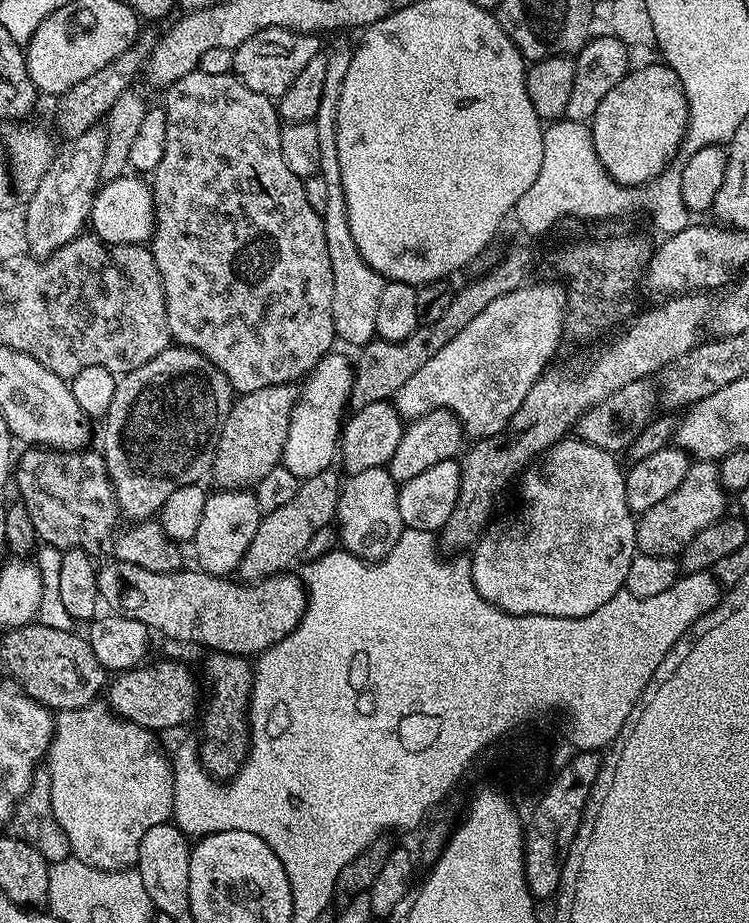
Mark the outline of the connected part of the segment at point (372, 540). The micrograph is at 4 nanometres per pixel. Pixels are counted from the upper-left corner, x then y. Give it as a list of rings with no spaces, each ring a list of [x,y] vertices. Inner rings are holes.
[[[387,467],[353,472],[343,481],[334,521],[343,551],[375,562],[383,560],[390,550],[394,550],[404,528],[402,514],[398,514],[399,493],[398,481],[388,473]]]

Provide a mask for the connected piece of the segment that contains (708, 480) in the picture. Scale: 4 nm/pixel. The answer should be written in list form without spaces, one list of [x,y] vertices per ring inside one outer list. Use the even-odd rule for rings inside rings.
[[[697,459],[689,463],[686,470],[686,478],[682,478],[678,490],[670,490],[662,502],[657,502],[655,506],[650,506],[650,510],[639,513],[636,521],[636,546],[643,555],[646,556],[670,556],[675,557],[698,534],[698,530],[706,530],[715,520],[721,519],[725,515],[724,499],[726,493],[720,481],[720,465],[716,460]]]

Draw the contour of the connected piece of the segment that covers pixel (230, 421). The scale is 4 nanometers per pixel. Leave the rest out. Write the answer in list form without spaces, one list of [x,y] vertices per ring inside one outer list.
[[[291,383],[266,386],[233,399],[230,414],[218,438],[210,473],[211,479],[216,479],[221,489],[244,490],[249,485],[254,486],[269,470],[274,470],[274,466],[283,461],[292,410],[299,398],[300,388]]]

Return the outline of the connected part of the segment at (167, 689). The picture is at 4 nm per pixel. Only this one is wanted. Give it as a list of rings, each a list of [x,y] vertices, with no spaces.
[[[160,660],[157,664],[147,664],[119,673],[113,679],[116,681],[113,684],[111,681],[107,685],[108,707],[124,720],[129,720],[149,730],[176,728],[179,724],[186,723],[195,712],[197,715],[198,701],[202,696],[197,673],[195,676],[186,665],[179,664],[176,660]]]

